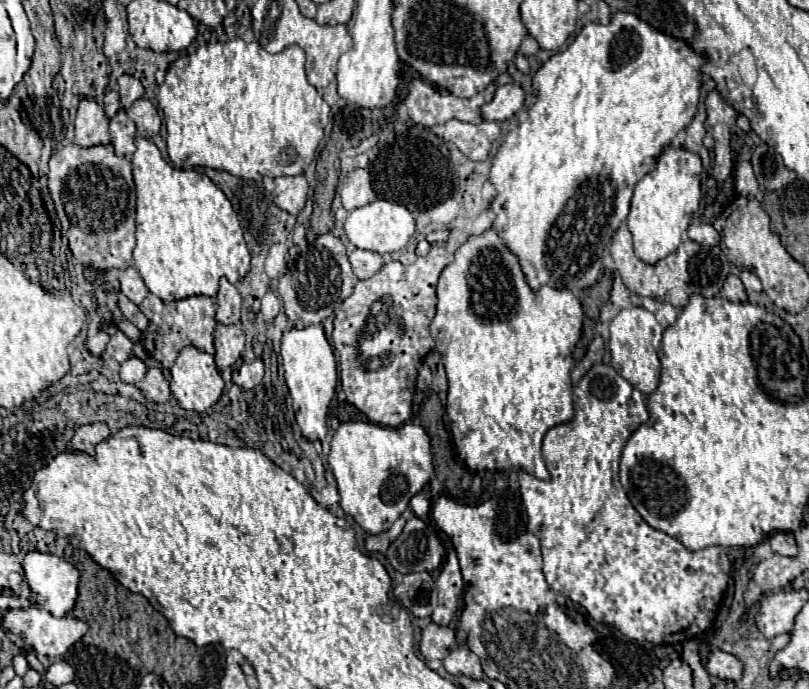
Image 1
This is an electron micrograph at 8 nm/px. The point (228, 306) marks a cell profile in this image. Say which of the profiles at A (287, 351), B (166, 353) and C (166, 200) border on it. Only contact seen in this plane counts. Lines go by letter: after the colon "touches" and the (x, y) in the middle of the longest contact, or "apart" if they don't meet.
A: apart
B: touches (216, 310)
C: touches (218, 283)

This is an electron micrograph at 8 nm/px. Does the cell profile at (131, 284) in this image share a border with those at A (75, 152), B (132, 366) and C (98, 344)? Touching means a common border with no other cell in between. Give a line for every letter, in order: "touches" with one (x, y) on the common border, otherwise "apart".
A: touches (127, 268)
B: apart
C: apart

